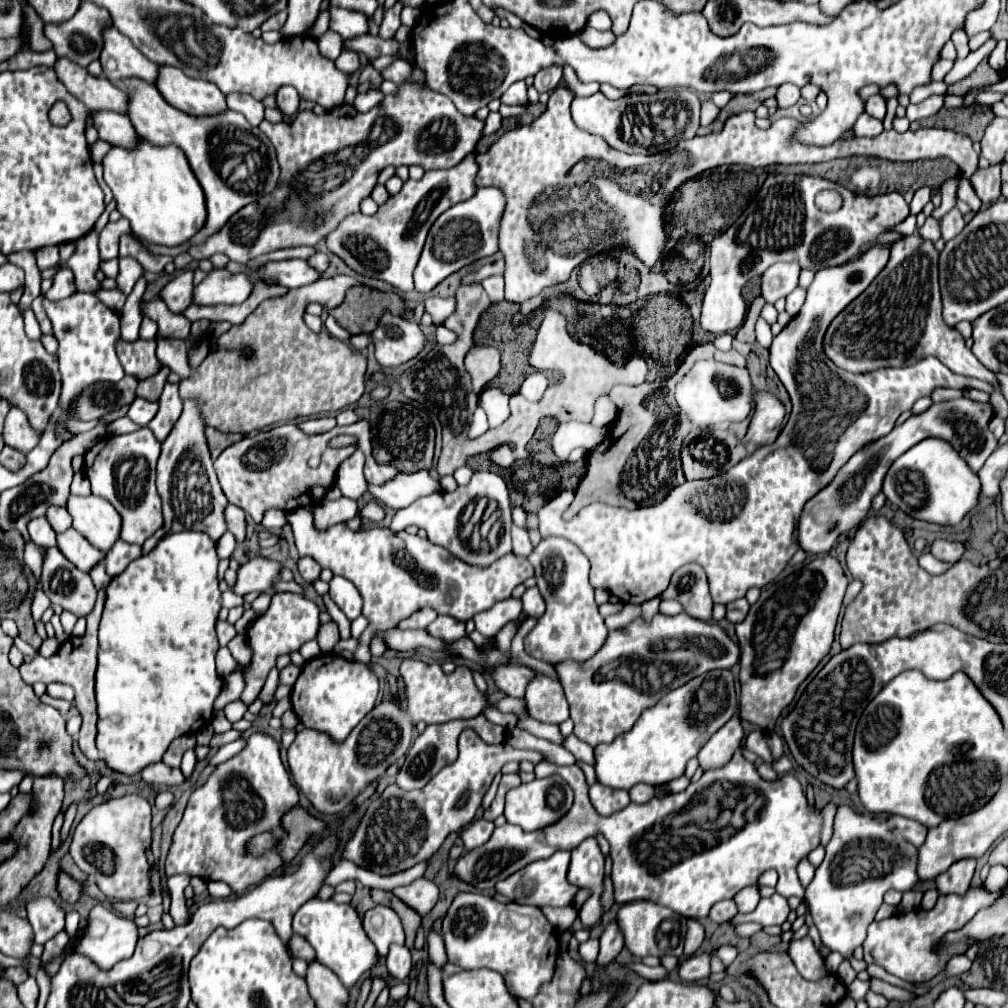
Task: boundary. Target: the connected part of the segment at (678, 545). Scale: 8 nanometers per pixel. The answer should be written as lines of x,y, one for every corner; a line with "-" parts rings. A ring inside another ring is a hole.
884,233
876,239
882,243
874,243
860,257
838,267
820,269
812,285
808,287
806,303
802,305
800,313
786,329
782,329
780,335
774,337
770,347
770,365
792,399
792,413
782,433
770,447
758,447
750,457
740,461
728,473
720,473
718,477
712,477
708,481
686,481
684,485
672,489
660,505
628,511
622,507
592,503
584,507
572,521
564,521
560,513
554,515
554,507
548,503
538,513
540,531
544,533
544,537
560,533
564,539
576,543
590,559
590,583
596,589
604,589
614,597
620,597
622,603
642,605
644,601
658,597
668,587
672,573
680,569
680,565
688,563
698,563
706,571
712,601
724,605
744,597
750,587
764,587
772,579
776,579
786,569
792,555
800,549
800,543
796,541
796,525
804,503
820,489
824,489
824,485
828,485
828,481
836,477
838,469
842,469
844,463
848,463
848,459
858,449
862,449
870,441
888,435
894,429
896,419
904,411
910,411
920,397
930,397
932,391
938,387
952,387
960,391
978,389
984,393
994,391
992,385
986,381
952,373
936,357
924,357
908,367
890,367
854,375
838,369
822,353
826,327
842,309
846,309
854,301
854,297
858,297
878,277
890,257
890,245
884,245
884,241
894,243
898,237
898,233

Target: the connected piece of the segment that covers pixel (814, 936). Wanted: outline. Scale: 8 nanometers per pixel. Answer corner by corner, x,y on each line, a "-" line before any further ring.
804,899
804,905
806,905
806,925
808,925
808,937
814,941
814,945
820,949
822,947
822,941
820,941
820,935
818,935
818,929
814,927
814,921
812,921
812,915
810,915
810,911
808,911
808,901

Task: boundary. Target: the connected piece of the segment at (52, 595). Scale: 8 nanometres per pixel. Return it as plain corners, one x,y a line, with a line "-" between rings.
56,547
44,549
40,583
54,605
60,605
76,617
86,617
94,607
96,589
90,575
78,571

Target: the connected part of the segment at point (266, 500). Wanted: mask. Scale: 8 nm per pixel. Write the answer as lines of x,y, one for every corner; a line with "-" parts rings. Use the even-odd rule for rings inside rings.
358,421
348,427
334,427
332,431
312,437
298,431
294,423
278,425
274,429
260,431
252,437
244,437
242,441
226,447
222,455
214,461
214,467
228,501
244,509
256,523
260,523
262,513
270,507
292,511
304,505
318,505
326,491
334,485
334,473
338,465
356,449
362,449
362,453
366,455
368,483
380,485
384,481
390,481
398,473
396,467
378,465
372,457
371,427
366,421
-
338,435
352,435
358,437
358,441
346,447
330,447
330,439

